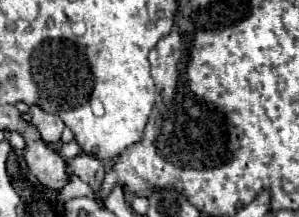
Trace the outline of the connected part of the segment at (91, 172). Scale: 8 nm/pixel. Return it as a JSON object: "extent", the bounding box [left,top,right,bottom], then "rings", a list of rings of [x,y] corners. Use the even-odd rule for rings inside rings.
{"extent":[72,154,106,188],"rings":[[[80,154],[80,156],[76,156],[72,160],[72,172],[80,180],[90,184],[92,188],[98,188],[98,184],[102,184],[104,174],[106,174],[102,162],[98,158],[94,158],[94,156],[88,156],[88,154]]]}

